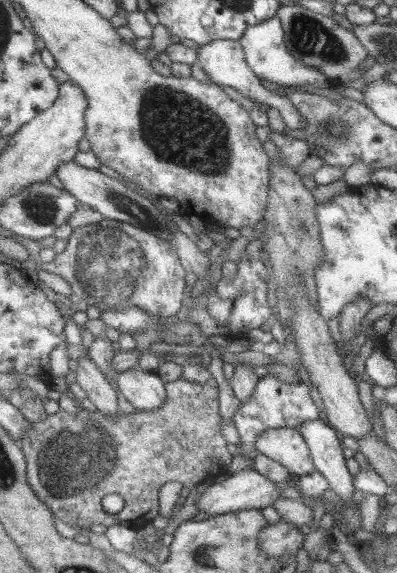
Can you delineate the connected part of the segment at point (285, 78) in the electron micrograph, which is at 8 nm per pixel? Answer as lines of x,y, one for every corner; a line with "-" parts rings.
277,16
255,24
239,38
240,46
245,54
245,61
250,70
266,85
275,88
289,86
312,86
318,88
336,87
337,83
329,79
321,70
313,66
303,65
291,55
283,38
283,25

